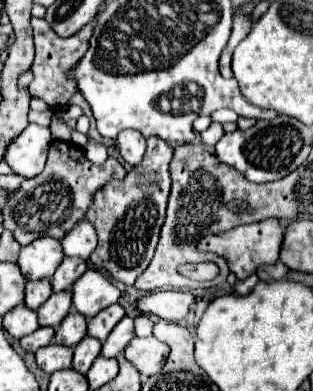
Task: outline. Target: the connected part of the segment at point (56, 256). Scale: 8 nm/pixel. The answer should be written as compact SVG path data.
M37 238L21 248L19 268L27 280L51 278L63 260L63 250L55 238Z

